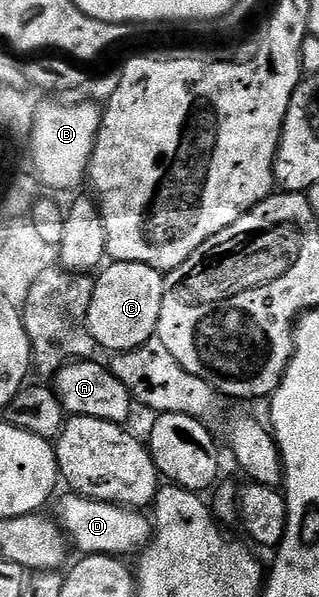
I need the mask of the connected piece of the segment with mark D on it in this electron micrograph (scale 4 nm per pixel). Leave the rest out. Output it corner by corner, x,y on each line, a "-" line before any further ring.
75,492
65,493
65,498
57,497
55,521
59,522
69,543
85,554
111,554
113,556
139,555
148,545
154,526
147,513
136,508
115,506
112,502
95,502
92,498
82,498

